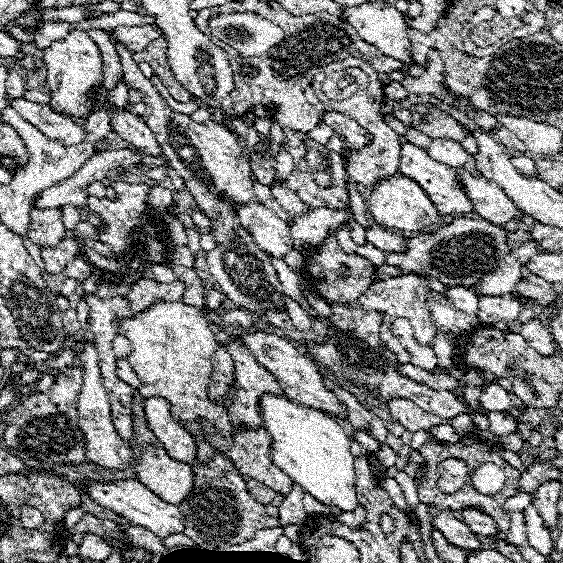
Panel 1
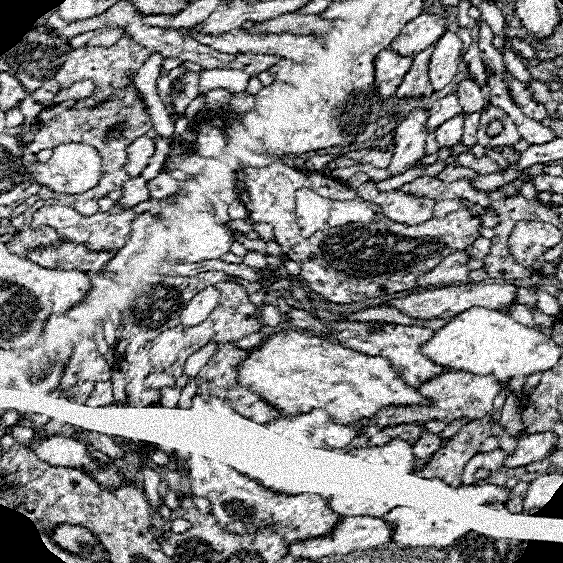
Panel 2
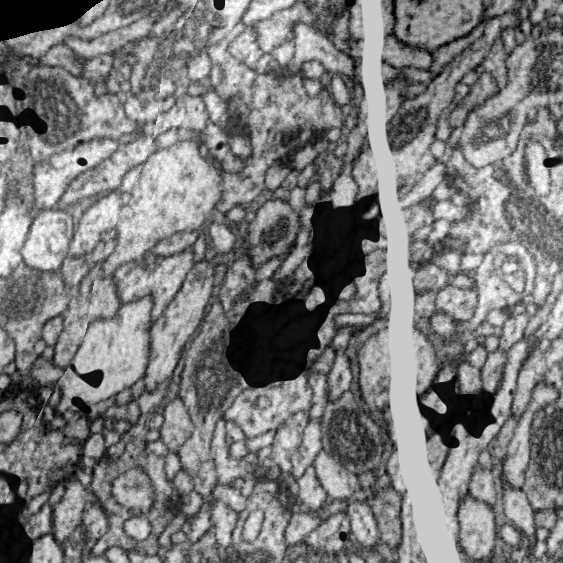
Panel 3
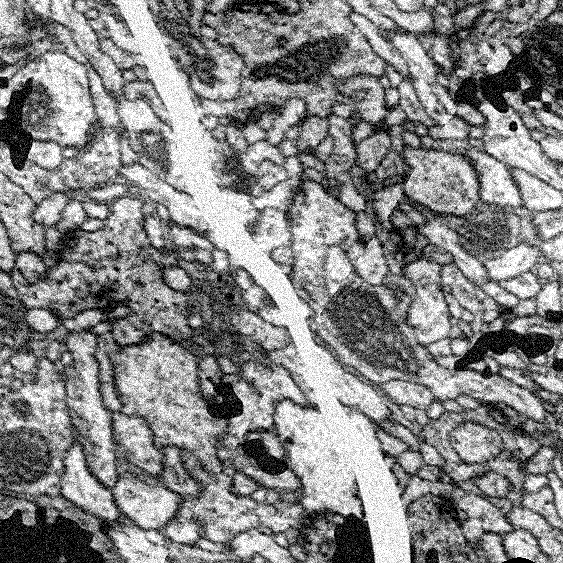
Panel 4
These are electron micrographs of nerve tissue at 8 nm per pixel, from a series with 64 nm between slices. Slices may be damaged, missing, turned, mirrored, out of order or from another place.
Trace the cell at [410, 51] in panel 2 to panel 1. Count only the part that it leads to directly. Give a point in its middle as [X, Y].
[490, 201]

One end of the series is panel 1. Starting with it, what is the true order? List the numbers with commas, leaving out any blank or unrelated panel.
1, 3, 4, 2

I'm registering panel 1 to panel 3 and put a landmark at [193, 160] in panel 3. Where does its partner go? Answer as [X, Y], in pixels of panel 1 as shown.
[151, 328]

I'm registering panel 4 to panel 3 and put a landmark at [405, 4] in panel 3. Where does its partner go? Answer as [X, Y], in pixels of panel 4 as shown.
[37, 123]

